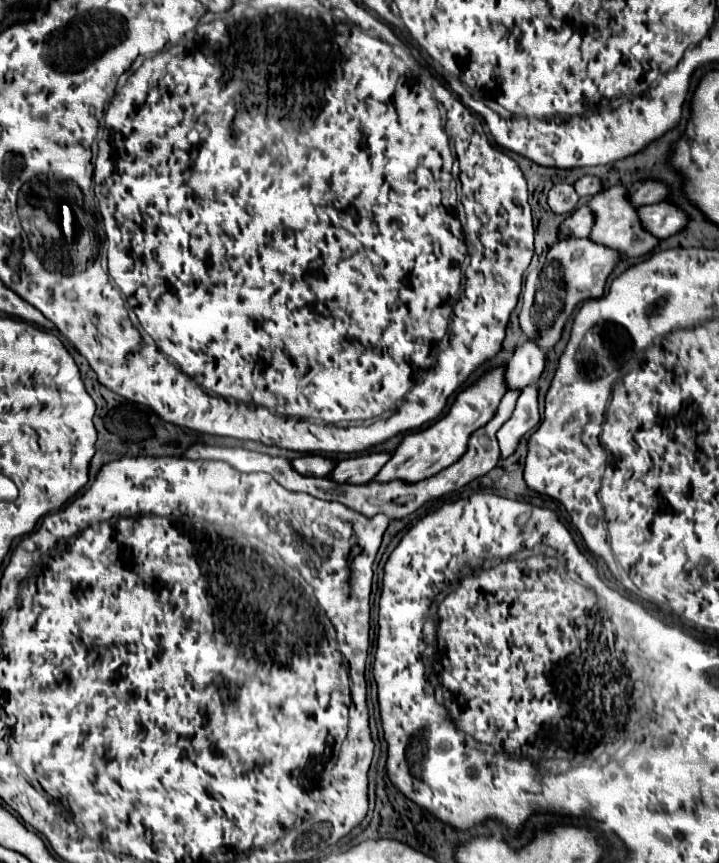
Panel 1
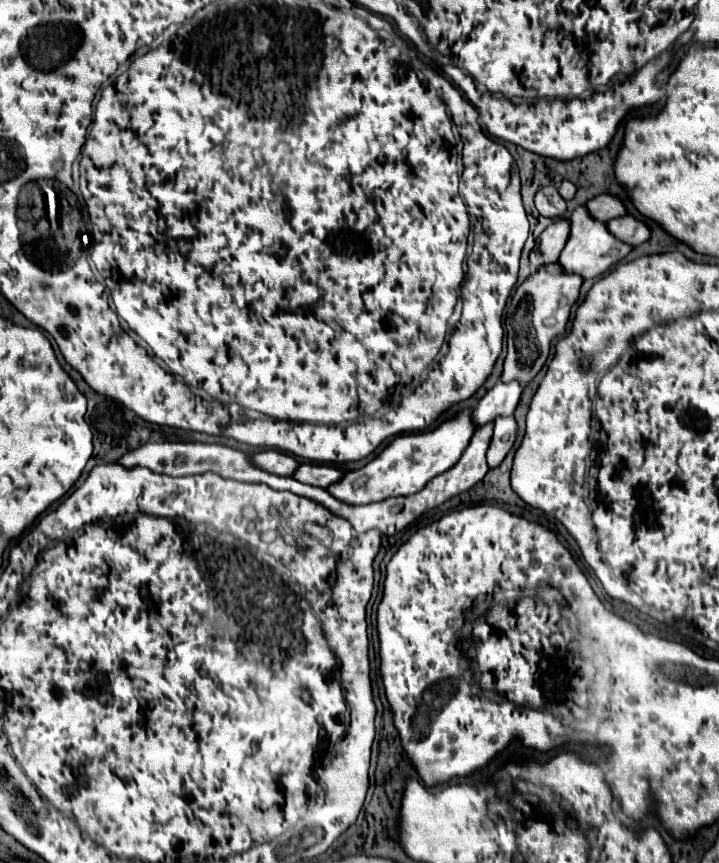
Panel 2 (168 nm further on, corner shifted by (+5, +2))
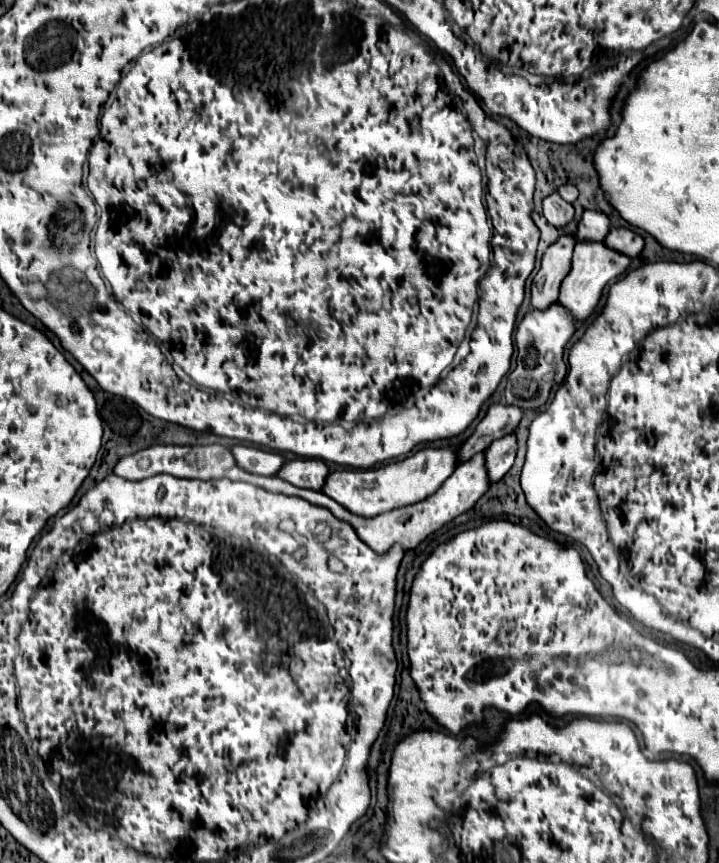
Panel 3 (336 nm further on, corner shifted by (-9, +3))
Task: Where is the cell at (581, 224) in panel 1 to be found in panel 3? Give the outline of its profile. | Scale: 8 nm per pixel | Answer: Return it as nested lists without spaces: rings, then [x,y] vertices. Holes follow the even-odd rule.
[[[562,235],[554,245],[550,245],[542,257],[542,267],[532,281],[532,307],[546,311],[552,303],[558,301],[558,289],[562,279],[570,271],[572,249],[574,243],[572,235]]]

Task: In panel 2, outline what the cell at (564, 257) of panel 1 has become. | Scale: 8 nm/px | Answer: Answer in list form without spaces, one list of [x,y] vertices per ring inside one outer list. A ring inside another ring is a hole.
[[[554,262],[544,264],[542,268],[538,268],[538,272],[532,272],[516,288],[504,320],[508,332],[508,356],[504,360],[502,382],[520,380],[522,384],[526,384],[540,372],[540,368],[548,358],[552,340],[564,334],[566,330],[570,308],[578,300],[582,284],[584,284],[582,276],[566,272],[558,262]]]

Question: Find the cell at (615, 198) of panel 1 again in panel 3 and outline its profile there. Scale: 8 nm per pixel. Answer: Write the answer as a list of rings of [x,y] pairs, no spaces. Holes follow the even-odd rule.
[[[588,241],[586,243],[576,243],[572,269],[570,269],[570,273],[562,281],[558,303],[564,309],[568,309],[568,313],[576,321],[586,321],[594,313],[606,283],[616,279],[618,275],[622,275],[628,265],[630,265],[630,259],[626,255],[620,255],[620,253],[608,249],[604,243],[588,243]]]

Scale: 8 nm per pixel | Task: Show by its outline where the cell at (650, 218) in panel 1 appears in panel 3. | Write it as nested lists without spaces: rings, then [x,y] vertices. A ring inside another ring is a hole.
[[[610,229],[604,237],[604,245],[612,247],[612,251],[620,251],[622,255],[630,255],[630,259],[638,257],[644,247],[644,239],[630,229]]]

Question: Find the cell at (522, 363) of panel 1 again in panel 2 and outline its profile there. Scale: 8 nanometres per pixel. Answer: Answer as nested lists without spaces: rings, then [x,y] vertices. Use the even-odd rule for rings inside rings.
[[[518,380],[498,382],[478,402],[478,406],[474,410],[474,424],[482,426],[486,422],[496,420],[498,416],[512,414],[516,404],[518,404],[518,400],[520,400],[520,396],[522,396],[522,384],[518,384]]]

